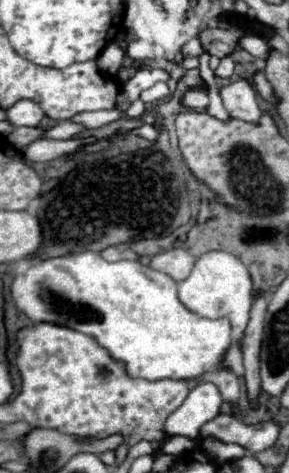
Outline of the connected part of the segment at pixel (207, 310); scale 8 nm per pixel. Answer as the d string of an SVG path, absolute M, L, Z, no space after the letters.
M208 251L196 259L192 273L184 281L178 283L178 299L192 313L198 313L208 319L226 317L232 323L232 345L226 351L222 367L230 367L238 377L242 377L244 367L242 367L240 339L244 335L244 329L248 323L248 313L252 307L252 279L250 279L246 265L232 253Z

